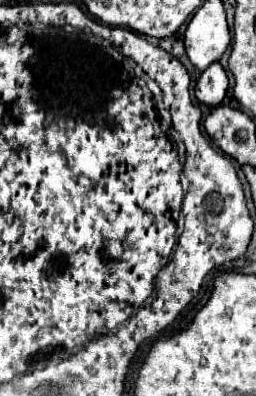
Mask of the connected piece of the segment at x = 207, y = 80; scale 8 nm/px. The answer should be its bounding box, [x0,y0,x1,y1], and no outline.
[195,63,229,107]

